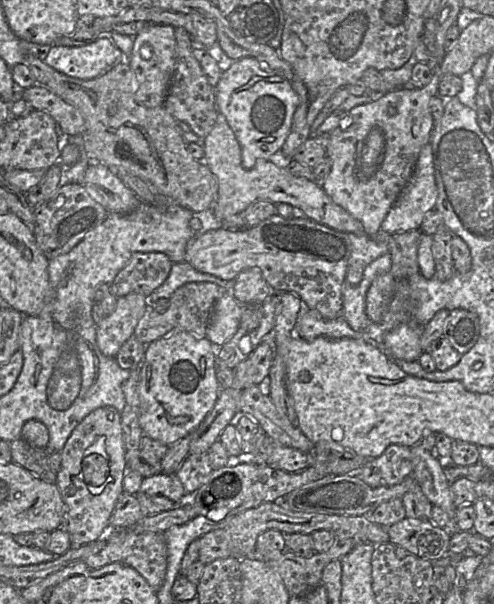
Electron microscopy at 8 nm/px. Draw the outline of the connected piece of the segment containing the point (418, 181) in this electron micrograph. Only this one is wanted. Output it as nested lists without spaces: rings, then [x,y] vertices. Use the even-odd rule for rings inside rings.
[[[431,143],[425,144],[414,172],[381,224],[383,234],[418,230],[427,212],[436,207],[438,190]]]

